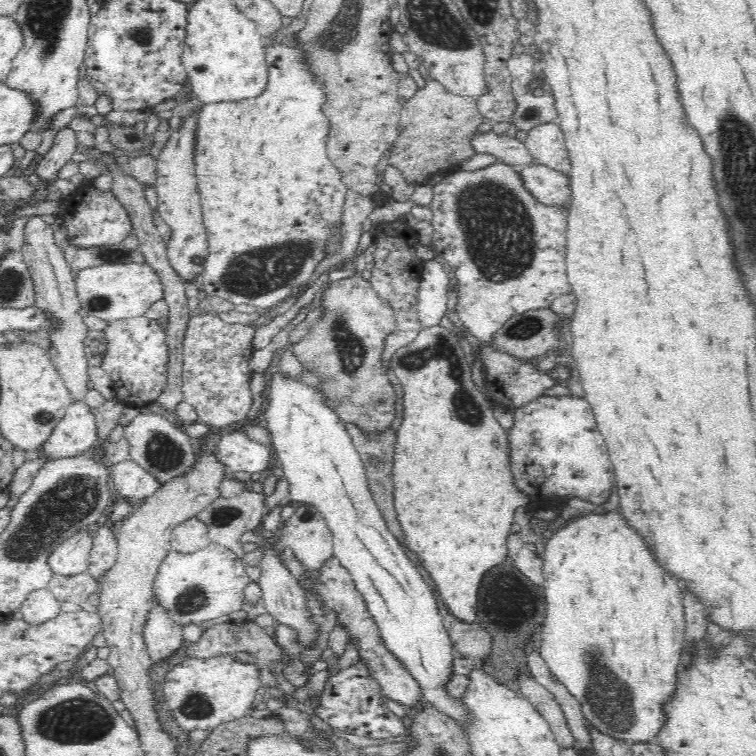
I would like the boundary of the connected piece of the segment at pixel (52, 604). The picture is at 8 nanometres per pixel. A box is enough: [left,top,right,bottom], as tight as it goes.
[18,588,61,623]

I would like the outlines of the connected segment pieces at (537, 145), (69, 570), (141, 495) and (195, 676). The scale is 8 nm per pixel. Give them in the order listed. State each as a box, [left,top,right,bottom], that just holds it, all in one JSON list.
[[524,122,569,175],[46,532,90,576],[108,458,161,507],[160,655,262,732]]

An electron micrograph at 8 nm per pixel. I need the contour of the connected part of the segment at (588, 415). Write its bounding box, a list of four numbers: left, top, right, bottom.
[508,395,612,504]

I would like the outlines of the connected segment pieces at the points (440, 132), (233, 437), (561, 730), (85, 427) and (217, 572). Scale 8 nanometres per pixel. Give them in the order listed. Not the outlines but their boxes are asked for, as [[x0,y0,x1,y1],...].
[[384,80,484,186],[213,427,271,475],[516,672,575,748],[29,401,95,460],[153,543,249,626]]

